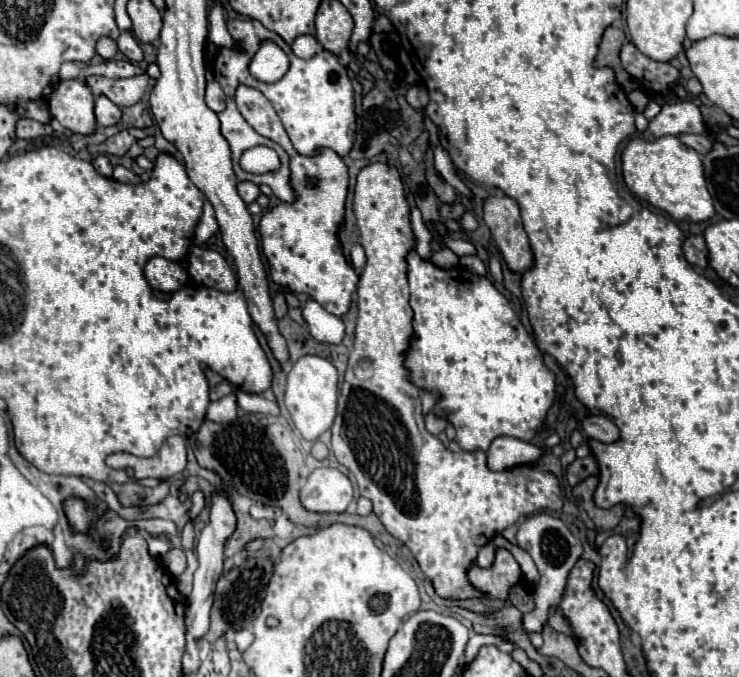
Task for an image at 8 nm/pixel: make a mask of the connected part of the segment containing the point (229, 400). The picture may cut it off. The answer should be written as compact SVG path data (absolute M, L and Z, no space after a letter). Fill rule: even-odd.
M235 393L221 397L219 401L213 401L207 409L207 419L209 421L235 421L237 417L237 401L235 401Z

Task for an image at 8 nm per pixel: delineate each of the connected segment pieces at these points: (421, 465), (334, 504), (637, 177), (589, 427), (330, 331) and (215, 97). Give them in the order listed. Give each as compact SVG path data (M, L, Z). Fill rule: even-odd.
M371 163L367 167L361 169L361 173L357 175L357 185L355 185L355 201L353 201L353 209L355 209L355 217L357 217L357 227L359 227L359 237L361 237L361 245L367 253L367 265L361 273L361 279L359 279L359 285L357 285L357 307L359 307L359 319L357 319L357 331L355 331L355 345L353 345L353 351L351 351L351 357L349 357L349 367L347 367L347 373L345 373L345 383L341 387L341 393L339 393L339 407L337 407L337 417L335 417L335 423L331 427L331 447L333 447L333 455L335 459L345 465L357 479L357 485L359 485L359 493L367 499L371 499L373 503L373 513L381 519L381 523L385 525L385 529L399 541L403 541L407 545L407 549L411 551L411 555L417 559L421 571L431 579L433 587L435 587L435 593L443 599L483 599L487 597L483 591L475 589L469 579L467 579L467 571L469 571L469 565L473 565L473 561L477 559L477 553L483 545L487 545L495 535L501 535L507 527L511 527L513 523L519 521L519 517L523 515L529 515L529 513L537 513L537 511L557 511L561 509L561 487L559 487L559 481L553 473L545 473L545 471L539 471L537 467L531 467L531 465L525 465L525 467L513 467L509 471L491 471L487 467L487 453L485 451L465 451L463 455L459 453L453 453L449 451L435 435L431 435L427 429L425 429L425 421L423 421L423 411L421 411L421 401L419 401L419 387L415 387L411 383L411 377L409 377L409 369L405 367L405 355L409 351L409 343L411 343L411 337L413 337L413 309L409 305L409 285L407 285L407 261L405 261L405 255L415 247L415 235L413 235L413 229L411 229L411 219L409 219L409 205L407 205L407 199L405 199L405 189L403 189L403 183L401 183L401 175L399 171L393 167L393 165L387 165L387 163Z
M315 469L301 489L301 503L315 513L343 513L353 501L351 481L337 469Z
M661 137L657 141L633 139L621 153L623 161L623 179L633 195L647 201L649 205L669 213L673 219L683 221L709 221L715 215L711 193L707 191L703 163L699 153L693 153L677 137Z
M591 415L583 421L583 429L591 439L601 443L615 443L619 439L619 427L605 415Z
M309 299L303 305L303 319L309 327L311 337L321 343L339 345L345 337L345 323L339 317L327 313L315 299Z
M209 81L207 83L207 91L205 91L205 103L209 109L213 109L215 113L225 109L225 95L221 91L221 85L217 81Z

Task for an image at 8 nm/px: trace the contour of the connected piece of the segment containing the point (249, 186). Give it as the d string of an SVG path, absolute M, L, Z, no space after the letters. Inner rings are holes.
M249 181L239 183L239 185L237 185L237 191L239 191L241 199L243 199L247 205L253 203L253 201L259 197L259 187L257 187L255 183L249 183Z

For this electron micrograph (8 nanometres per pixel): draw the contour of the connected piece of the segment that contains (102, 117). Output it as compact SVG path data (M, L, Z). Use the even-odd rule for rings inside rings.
M99 95L95 99L95 115L97 115L97 125L117 125L121 119L121 109L105 95Z

